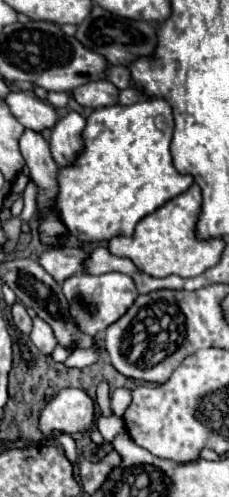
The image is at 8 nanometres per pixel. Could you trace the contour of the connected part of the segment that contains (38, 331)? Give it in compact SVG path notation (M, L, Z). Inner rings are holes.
M34 317L34 325L32 325L30 339L46 355L50 355L54 351L56 343L58 343L56 337L54 337L54 333L52 333L52 327L44 319L40 319L40 317Z

